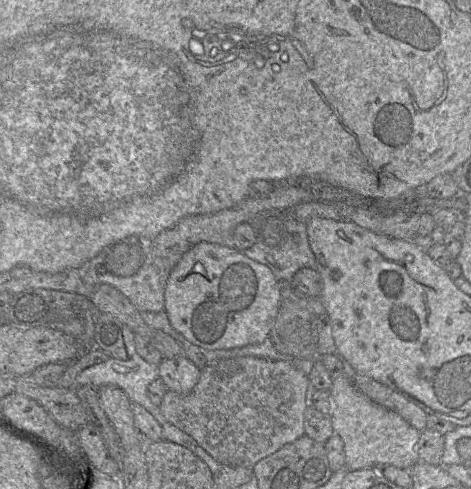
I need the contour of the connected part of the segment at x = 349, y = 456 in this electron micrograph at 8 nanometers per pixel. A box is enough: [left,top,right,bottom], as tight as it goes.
[329,375,421,470]

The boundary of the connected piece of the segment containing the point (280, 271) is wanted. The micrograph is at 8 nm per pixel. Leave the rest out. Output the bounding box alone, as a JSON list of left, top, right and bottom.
[243,210,315,284]

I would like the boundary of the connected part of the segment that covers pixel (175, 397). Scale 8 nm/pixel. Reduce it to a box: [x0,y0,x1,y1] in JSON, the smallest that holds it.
[159,356,308,468]

